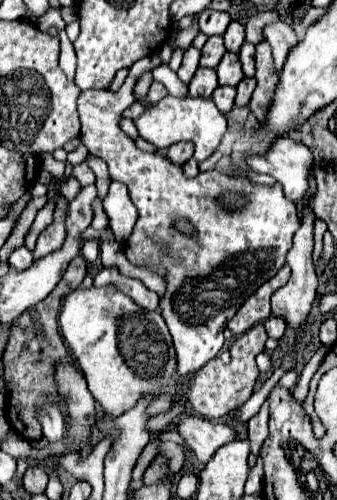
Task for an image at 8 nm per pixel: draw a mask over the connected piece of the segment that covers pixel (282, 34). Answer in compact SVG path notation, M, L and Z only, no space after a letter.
M282 20L266 26L264 28L264 36L266 36L266 42L272 46L274 66L276 66L276 72L280 74L282 66L286 62L288 52L294 48L294 44L298 44L298 36L292 30L292 26L286 24L286 22L282 22Z

